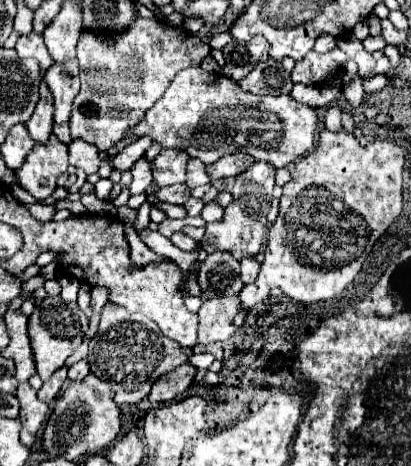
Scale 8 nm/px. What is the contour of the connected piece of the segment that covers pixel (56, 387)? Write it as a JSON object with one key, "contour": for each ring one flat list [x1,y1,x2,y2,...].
{"contour":[[64,366,64,368,60,368,48,382,44,382,42,388,38,390,38,398,44,400,44,402,52,402,52,400,58,396,58,392,60,392,64,380,66,380,66,372,68,372,68,368]]}

